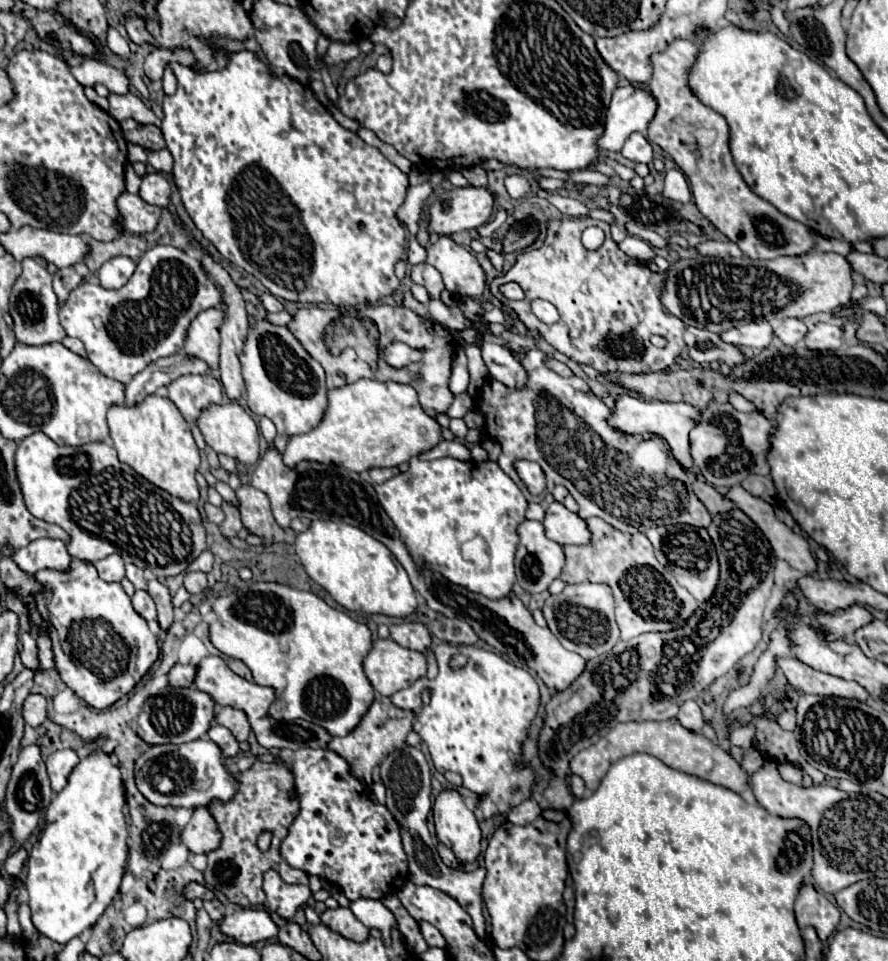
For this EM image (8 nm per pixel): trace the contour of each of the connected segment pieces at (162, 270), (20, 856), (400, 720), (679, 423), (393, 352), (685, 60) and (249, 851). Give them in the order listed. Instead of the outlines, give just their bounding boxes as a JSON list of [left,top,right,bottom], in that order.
[[59,246,223,384],[5,846,27,876],[329,694,415,786],[609,394,701,468],[383,342,421,368],[649,40,815,260],[205,762,309,906]]

